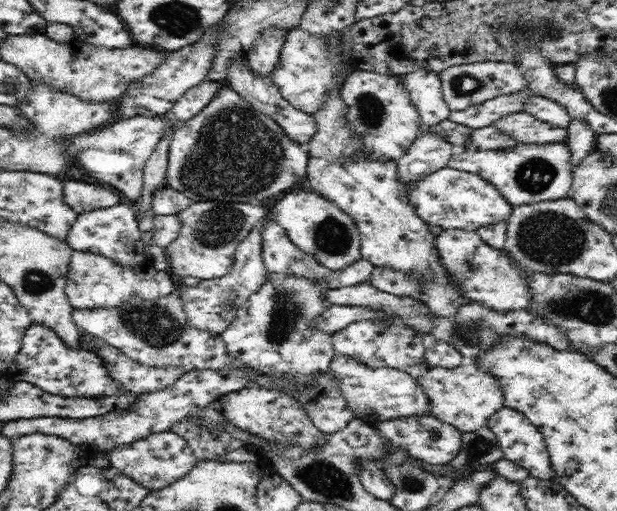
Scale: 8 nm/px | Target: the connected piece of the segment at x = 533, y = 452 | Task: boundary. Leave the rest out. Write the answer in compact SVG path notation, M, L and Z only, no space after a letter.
M503 407L499 412L491 416L487 428L492 430L492 433L498 439L504 457L507 460L512 460L512 463L522 466L528 471L529 476L536 477L540 480L552 480L555 478L555 471L553 470L551 455L549 454L548 447L544 436L526 419L526 416L513 409Z

